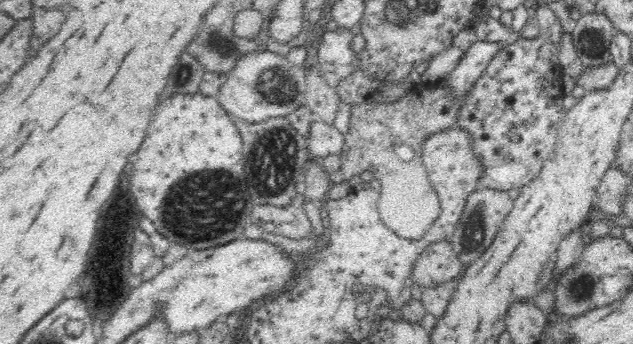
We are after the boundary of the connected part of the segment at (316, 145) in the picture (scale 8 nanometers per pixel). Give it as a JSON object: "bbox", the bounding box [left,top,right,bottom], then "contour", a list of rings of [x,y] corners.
{"bbox":[307,118,343,161],"contour":[[[314,118],[307,137],[307,150],[311,158],[321,161],[330,154],[339,154],[343,150],[343,136],[338,128]]]}

